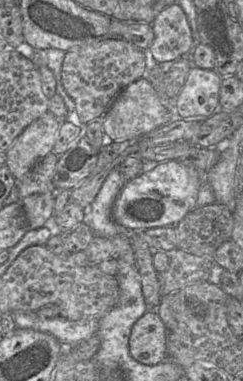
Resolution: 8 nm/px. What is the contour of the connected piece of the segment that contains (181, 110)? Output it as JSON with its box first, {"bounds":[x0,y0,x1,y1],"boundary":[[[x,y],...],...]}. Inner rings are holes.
{"bounds":[175,66,222,119],"boundary":[[[192,66],[185,84],[175,97],[177,115],[182,119],[210,117],[222,111],[219,104],[221,80],[214,70]]]}

